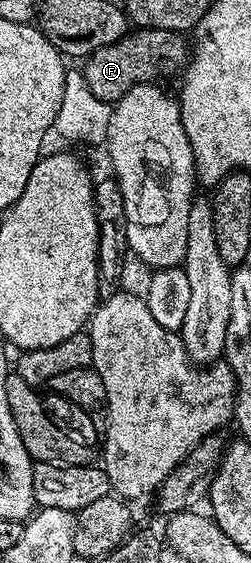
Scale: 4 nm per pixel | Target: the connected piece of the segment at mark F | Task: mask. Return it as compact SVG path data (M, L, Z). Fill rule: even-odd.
M135 28L121 40L97 48L97 52L89 55L81 66L83 79L89 84L89 92L93 92L97 100L114 104L135 86L163 80L159 78L171 78L175 73L176 77L189 61L189 42L185 39L183 34L175 34L172 30Z

